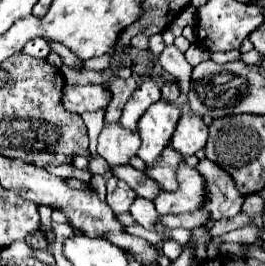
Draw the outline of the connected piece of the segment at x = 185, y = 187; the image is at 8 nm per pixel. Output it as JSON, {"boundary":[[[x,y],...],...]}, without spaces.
{"boundary":[[[187,164],[181,166],[181,174],[177,174],[177,180],[181,182],[177,192],[163,192],[153,200],[155,208],[161,216],[195,212],[207,200],[205,178],[197,172],[197,168],[191,168]]]}

